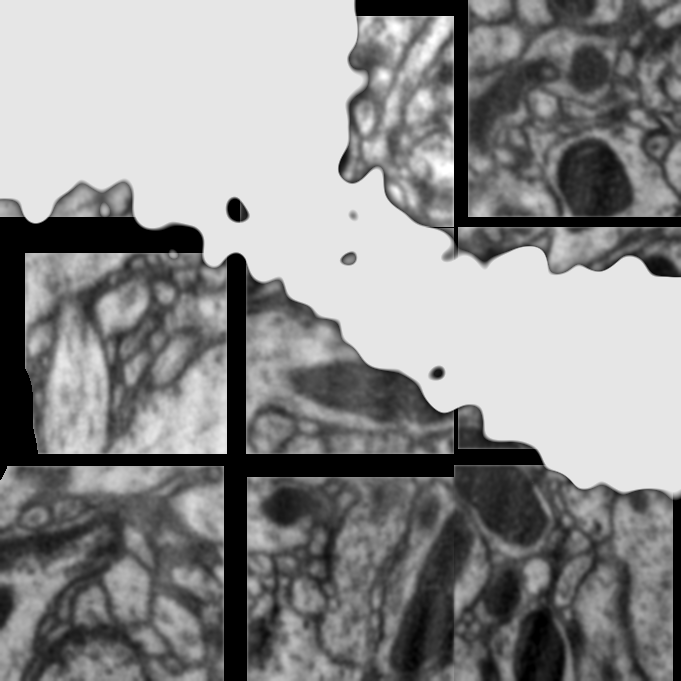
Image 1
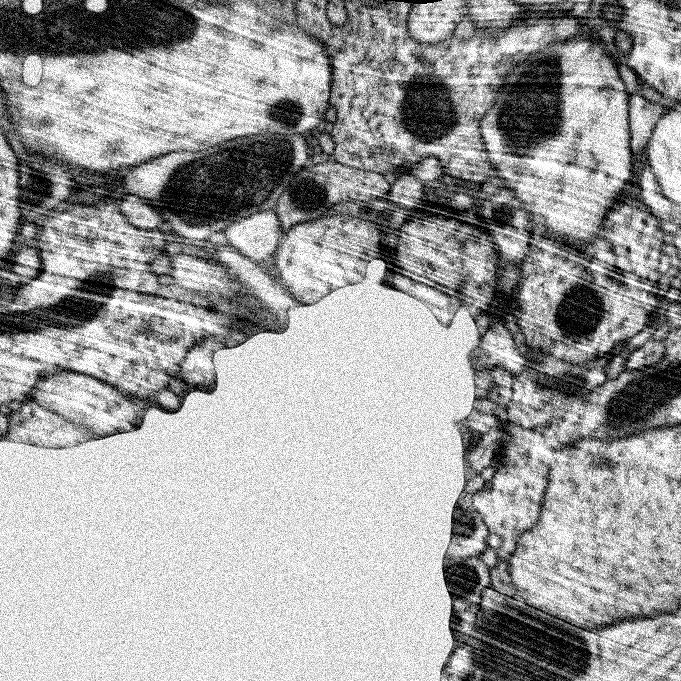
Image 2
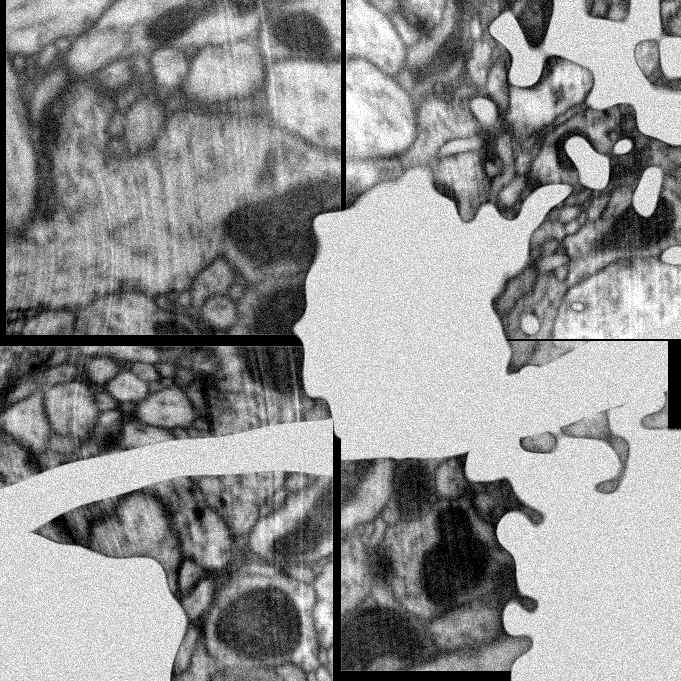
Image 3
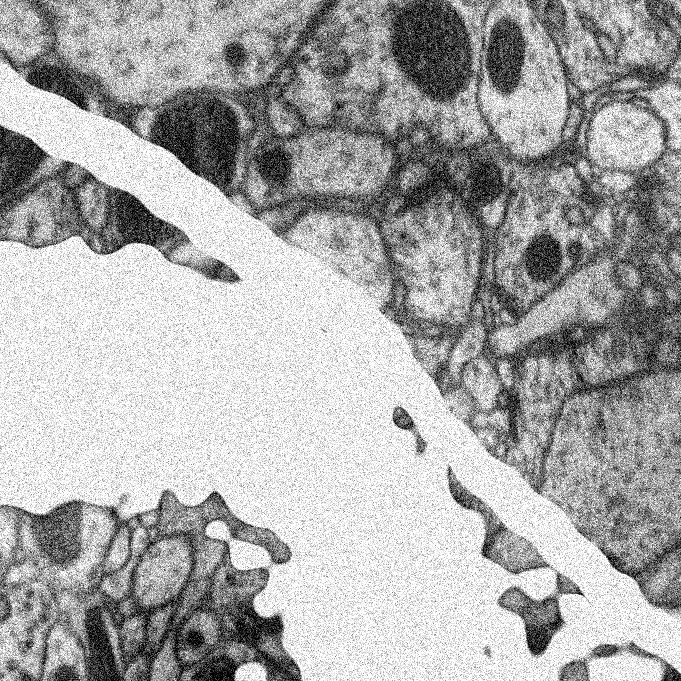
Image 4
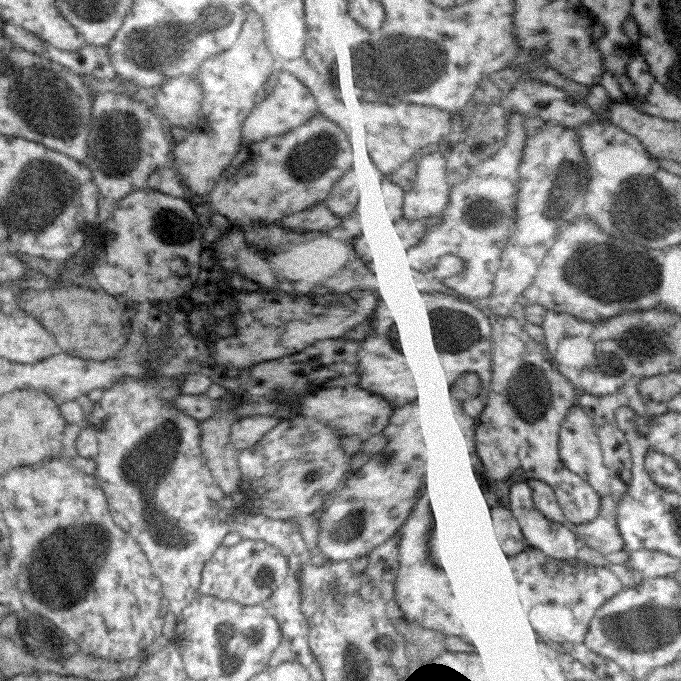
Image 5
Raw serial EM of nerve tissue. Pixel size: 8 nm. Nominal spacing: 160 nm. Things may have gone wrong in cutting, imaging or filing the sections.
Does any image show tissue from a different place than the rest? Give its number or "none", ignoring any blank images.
5

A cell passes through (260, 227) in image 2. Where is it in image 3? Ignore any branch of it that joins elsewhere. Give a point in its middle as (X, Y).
(237, 68)

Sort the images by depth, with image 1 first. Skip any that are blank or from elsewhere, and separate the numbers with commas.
1, 3, 2, 4

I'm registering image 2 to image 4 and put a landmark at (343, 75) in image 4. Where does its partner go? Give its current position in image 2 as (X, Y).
(364, 130)

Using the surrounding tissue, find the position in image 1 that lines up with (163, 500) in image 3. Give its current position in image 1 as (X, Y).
(291, 661)

